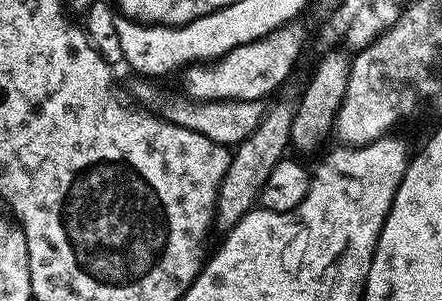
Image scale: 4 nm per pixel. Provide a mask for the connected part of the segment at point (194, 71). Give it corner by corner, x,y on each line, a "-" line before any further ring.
299,20
289,21
273,32
267,33
265,37
251,41
249,44
238,45
237,48
231,49
230,52
222,55
218,60
189,66
183,74
187,82
186,93
200,101
262,101
266,99
265,96
275,91
290,76
306,42
306,28
299,23

